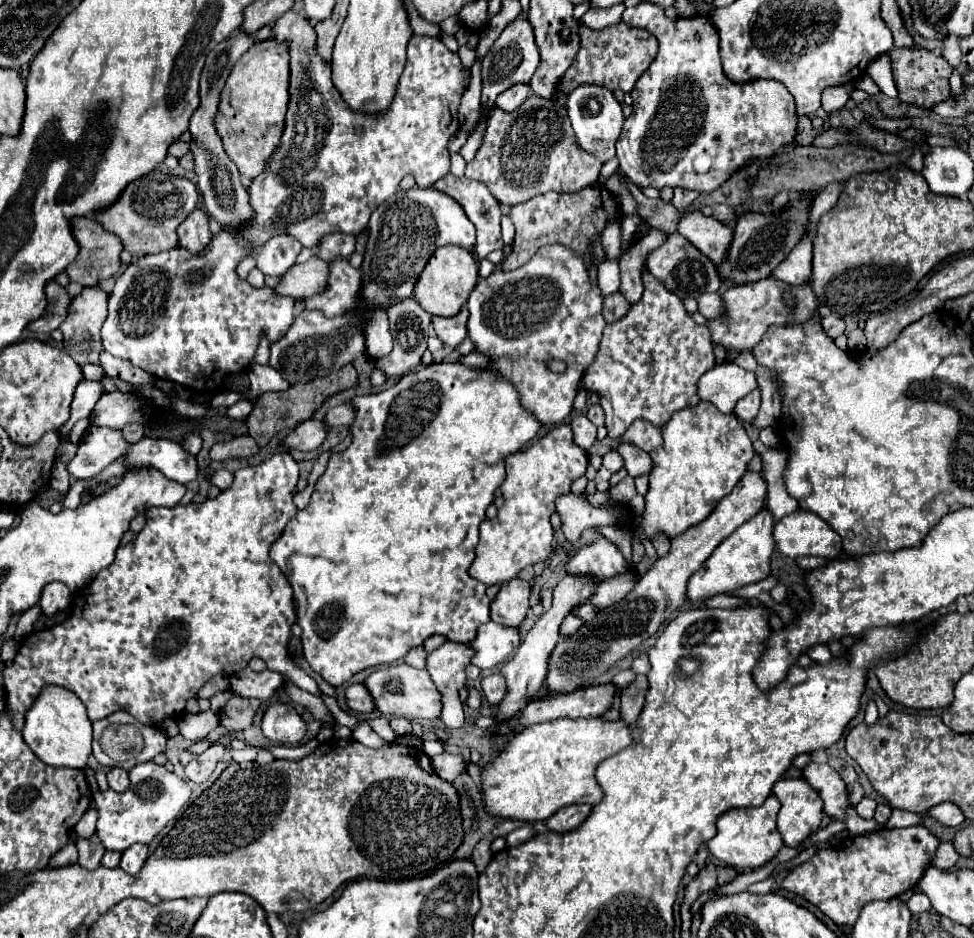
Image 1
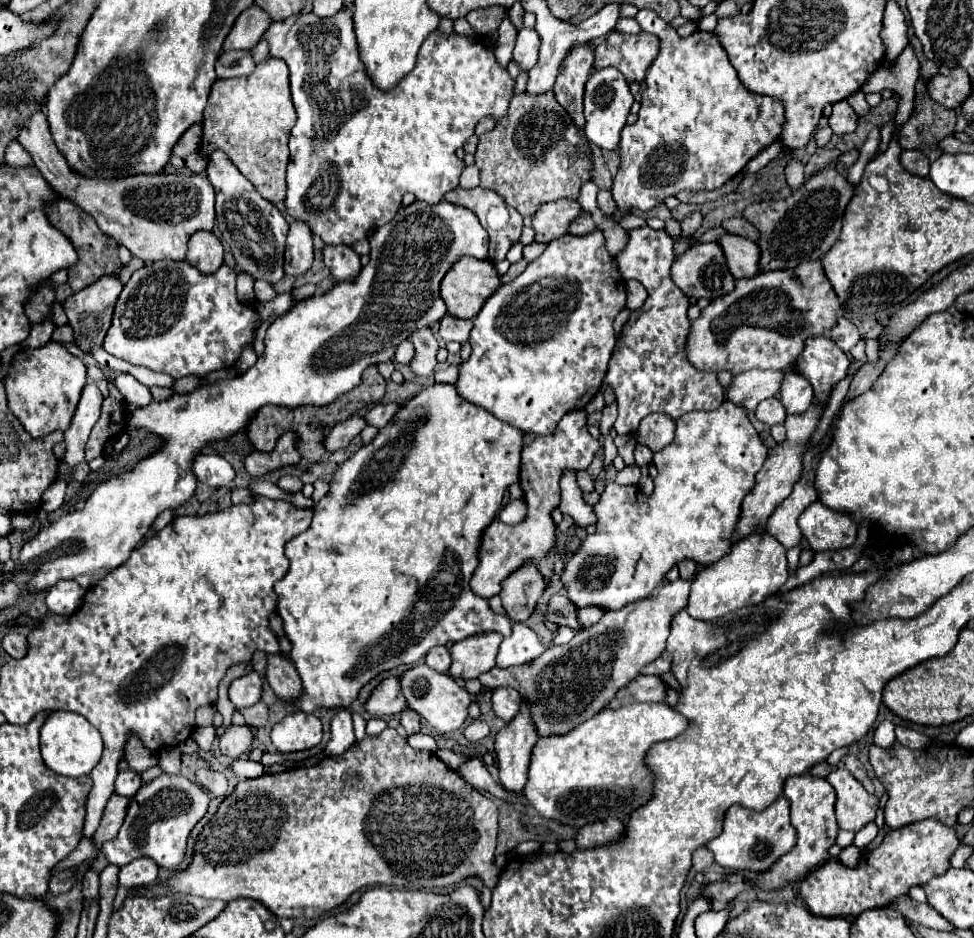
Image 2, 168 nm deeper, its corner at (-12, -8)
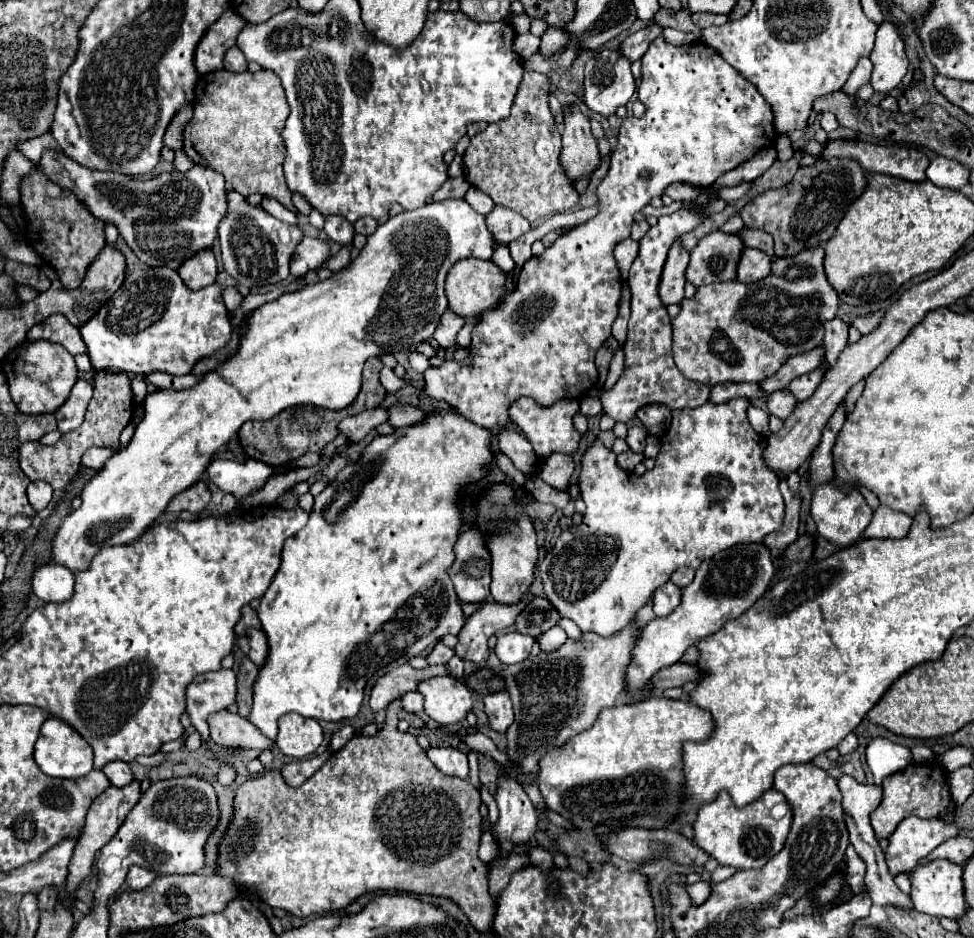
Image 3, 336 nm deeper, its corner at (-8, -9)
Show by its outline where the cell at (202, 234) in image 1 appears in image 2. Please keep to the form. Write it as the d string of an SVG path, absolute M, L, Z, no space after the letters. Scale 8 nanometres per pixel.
M199 230L189 238L187 262L205 274L215 272L223 264L223 246L209 230Z

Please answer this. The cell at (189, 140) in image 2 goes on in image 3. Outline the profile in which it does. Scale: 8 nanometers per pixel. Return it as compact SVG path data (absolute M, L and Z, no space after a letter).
M187 103L185 107L181 107L181 111L171 119L167 131L165 131L165 145L173 151L183 147L183 127L191 121L193 117L193 103Z

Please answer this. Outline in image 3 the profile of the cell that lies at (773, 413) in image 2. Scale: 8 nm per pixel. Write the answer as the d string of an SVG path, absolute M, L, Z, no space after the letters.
M781 389L769 395L767 399L767 411L779 419L785 419L793 413L797 401L793 399L793 393L789 389Z

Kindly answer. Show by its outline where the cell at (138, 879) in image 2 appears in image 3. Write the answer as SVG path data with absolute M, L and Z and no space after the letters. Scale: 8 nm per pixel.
M131 867L125 883L131 891L143 891L155 877L157 877L155 871L149 871L149 869L143 869L143 867Z

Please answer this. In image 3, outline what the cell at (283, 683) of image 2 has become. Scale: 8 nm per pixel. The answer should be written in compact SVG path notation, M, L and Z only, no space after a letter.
M247 629L247 637L249 637L249 659L255 665L265 663L267 657L267 639L265 633L261 629Z

